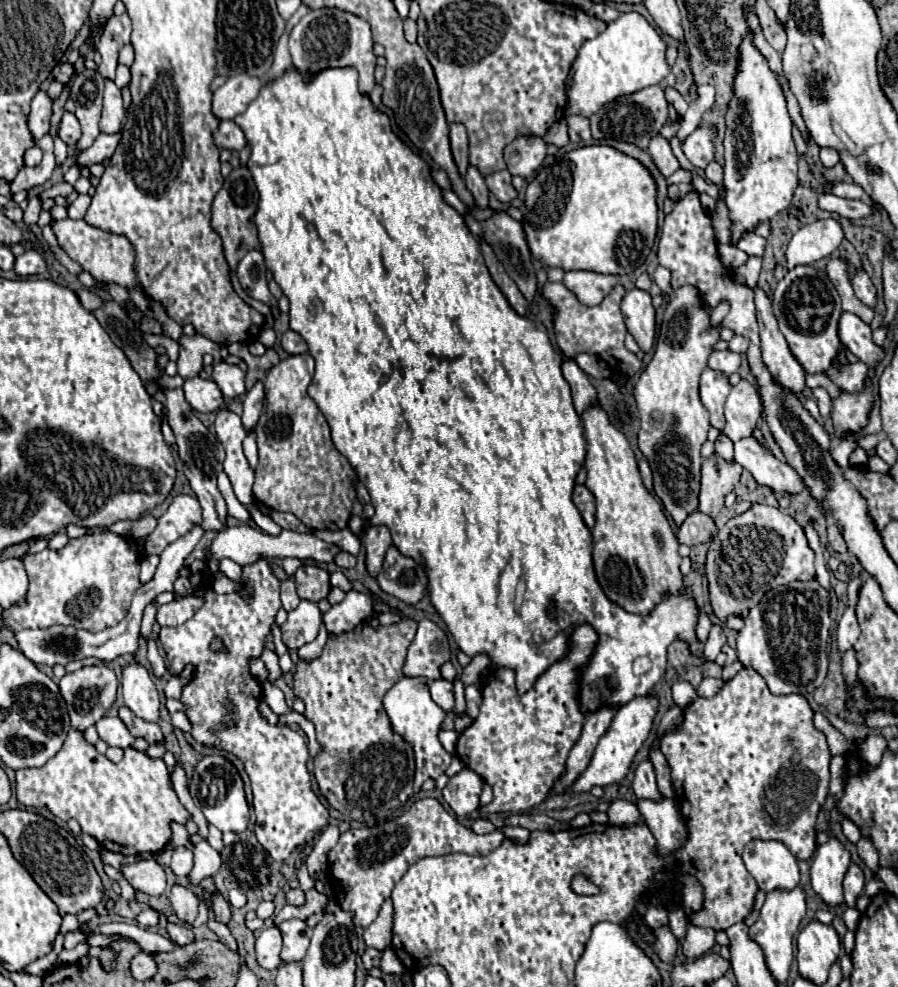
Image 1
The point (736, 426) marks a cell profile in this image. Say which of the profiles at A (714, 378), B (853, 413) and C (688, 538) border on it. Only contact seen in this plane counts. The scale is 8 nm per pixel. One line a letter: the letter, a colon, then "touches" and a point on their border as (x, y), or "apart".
A: touches (723, 409)
B: apart
C: apart

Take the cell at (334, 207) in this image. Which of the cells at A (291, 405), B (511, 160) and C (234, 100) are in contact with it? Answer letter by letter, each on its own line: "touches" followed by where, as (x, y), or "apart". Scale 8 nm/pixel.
A: touches (326, 418)
B: apart
C: touches (250, 102)

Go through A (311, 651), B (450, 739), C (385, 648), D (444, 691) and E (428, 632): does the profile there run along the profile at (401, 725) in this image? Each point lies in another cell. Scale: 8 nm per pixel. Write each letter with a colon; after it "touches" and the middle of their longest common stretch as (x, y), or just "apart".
A: apart
B: touches (442, 746)
C: touches (400, 734)
D: touches (434, 700)
E: touches (418, 676)

